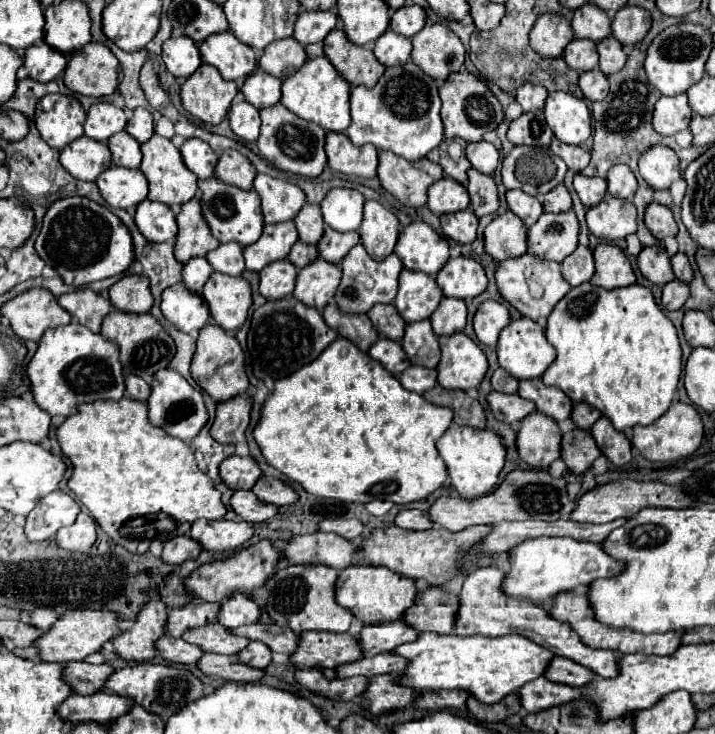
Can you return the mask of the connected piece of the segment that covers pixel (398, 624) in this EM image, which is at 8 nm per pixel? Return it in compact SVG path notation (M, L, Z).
M390 621L362 627L358 641L364 655L378 655L392 651L402 643L412 643L416 637L418 633L414 633L414 629L406 629L402 621Z

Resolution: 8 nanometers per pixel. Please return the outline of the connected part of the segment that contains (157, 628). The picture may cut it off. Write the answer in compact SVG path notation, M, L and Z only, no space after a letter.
M150 599L142 605L142 609L136 615L134 625L112 639L116 655L120 655L124 661L142 663L152 659L154 653L154 641L164 635L166 625L166 605L160 599Z

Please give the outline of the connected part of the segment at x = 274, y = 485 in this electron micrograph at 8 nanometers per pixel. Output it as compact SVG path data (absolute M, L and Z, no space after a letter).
M260 477L252 487L252 491L258 495L260 501L274 503L274 505L290 505L298 501L296 491L276 477Z

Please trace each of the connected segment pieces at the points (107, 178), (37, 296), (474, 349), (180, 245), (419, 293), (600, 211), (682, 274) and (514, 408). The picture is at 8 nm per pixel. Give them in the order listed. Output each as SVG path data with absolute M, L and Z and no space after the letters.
M112 165L110 169L98 175L96 183L100 187L104 201L116 209L126 207L134 209L148 195L148 183L146 177L140 173L140 169Z
M28 289L22 295L16 295L14 299L2 305L2 315L10 321L10 327L14 329L14 333L24 341L40 341L46 329L68 325L72 319L70 313L58 305L56 297L48 289Z
M464 333L440 337L442 359L438 363L438 385L444 389L476 389L488 369L484 351Z
M196 197L182 205L176 221L178 221L178 239L174 247L174 257L180 263L186 263L188 259L198 255L206 255L220 245L220 241L210 233Z
M404 269L394 305L406 323L428 319L442 299L442 289L432 275Z
M606 195L598 205L586 211L586 223L592 235L618 241L636 233L636 207L626 199Z
M676 253L670 261L672 261L672 269L674 269L676 279L678 281L684 281L684 283L690 283L692 277L694 277L694 271L692 271L692 267L688 263L686 253Z
M496 391L488 395L488 403L494 417L508 425L518 425L526 415L530 415L536 409L532 401L526 401L520 395L506 395L506 393L496 393Z

